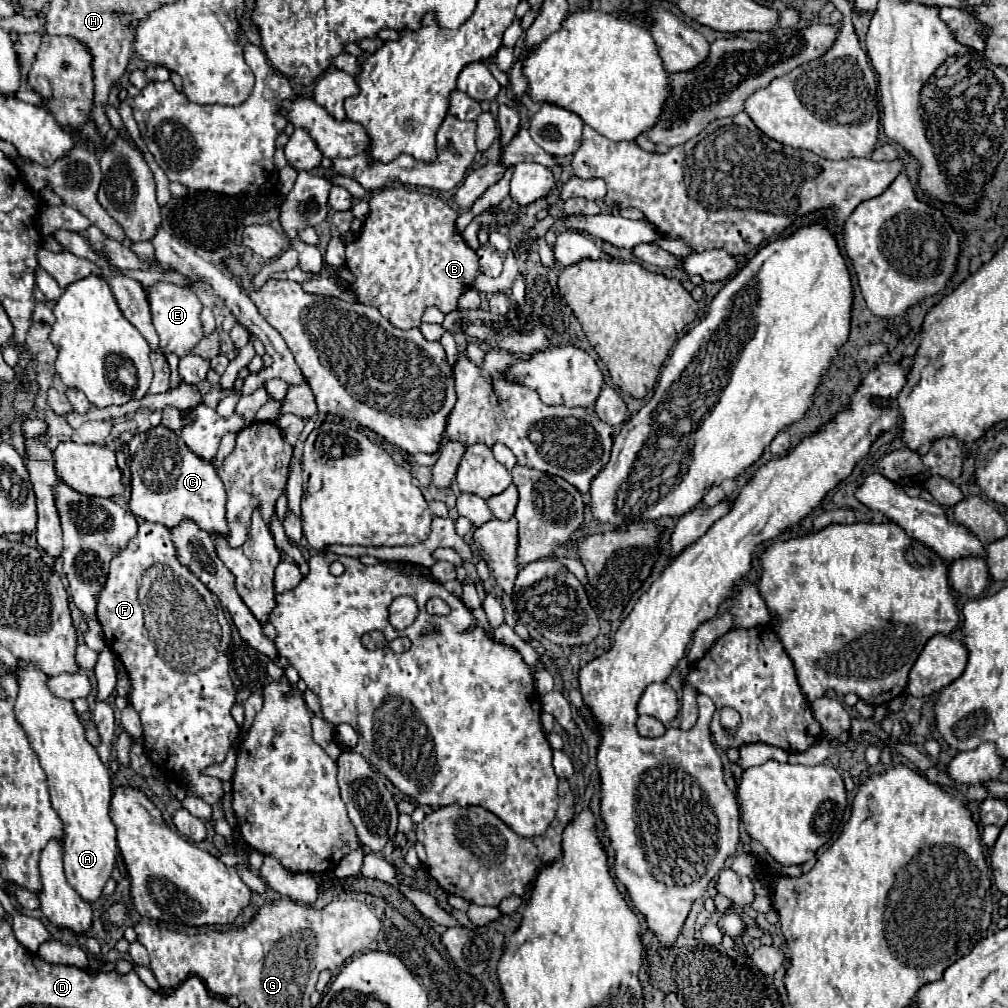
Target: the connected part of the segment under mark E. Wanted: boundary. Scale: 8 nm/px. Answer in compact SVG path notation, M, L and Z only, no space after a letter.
M157 282L153 286L147 288L149 292L149 306L151 306L151 314L153 314L153 324L157 328L159 334L159 346L163 352L171 352L181 356L187 356L191 352L191 348L203 338L203 330L201 330L201 302L195 296L195 292L191 288L181 288L169 282Z

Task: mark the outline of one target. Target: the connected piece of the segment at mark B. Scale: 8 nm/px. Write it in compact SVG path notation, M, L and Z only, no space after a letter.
M383 188L373 192L369 206L371 212L365 218L361 234L357 240L345 246L345 260L347 268L355 274L353 288L357 288L359 302L375 306L395 328L401 330L417 328L427 306L437 306L445 314L457 310L459 296L473 286L475 276L479 274L477 254L455 230L457 212L449 208L441 198L413 190L409 192L405 188Z

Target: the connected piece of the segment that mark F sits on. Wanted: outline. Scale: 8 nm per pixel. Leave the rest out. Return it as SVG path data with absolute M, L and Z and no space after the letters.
M139 524L137 536L117 558L113 558L109 580L97 604L97 618L103 626L109 650L119 654L121 662L129 672L131 690L127 698L141 718L143 744L151 762L165 776L177 780L187 792L199 796L207 804L213 806L221 802L221 780L203 774L203 770L213 764L221 764L239 736L239 726L231 716L231 708L235 706L235 688L229 678L227 658L227 650L231 644L231 628L219 598L209 592L199 582L199 578L193 576L177 560L169 530L163 524Z

